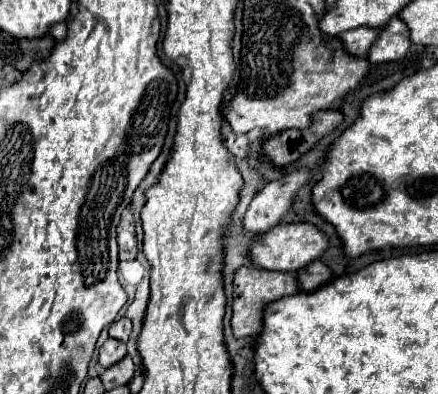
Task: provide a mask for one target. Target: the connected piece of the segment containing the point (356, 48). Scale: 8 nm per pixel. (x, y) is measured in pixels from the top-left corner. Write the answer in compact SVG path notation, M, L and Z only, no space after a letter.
M354 28L354 30L346 30L342 34L338 34L338 38L342 40L346 54L354 56L354 58L364 58L368 52L368 46L372 46L372 42L376 40L376 34L380 30L370 30L370 28Z

